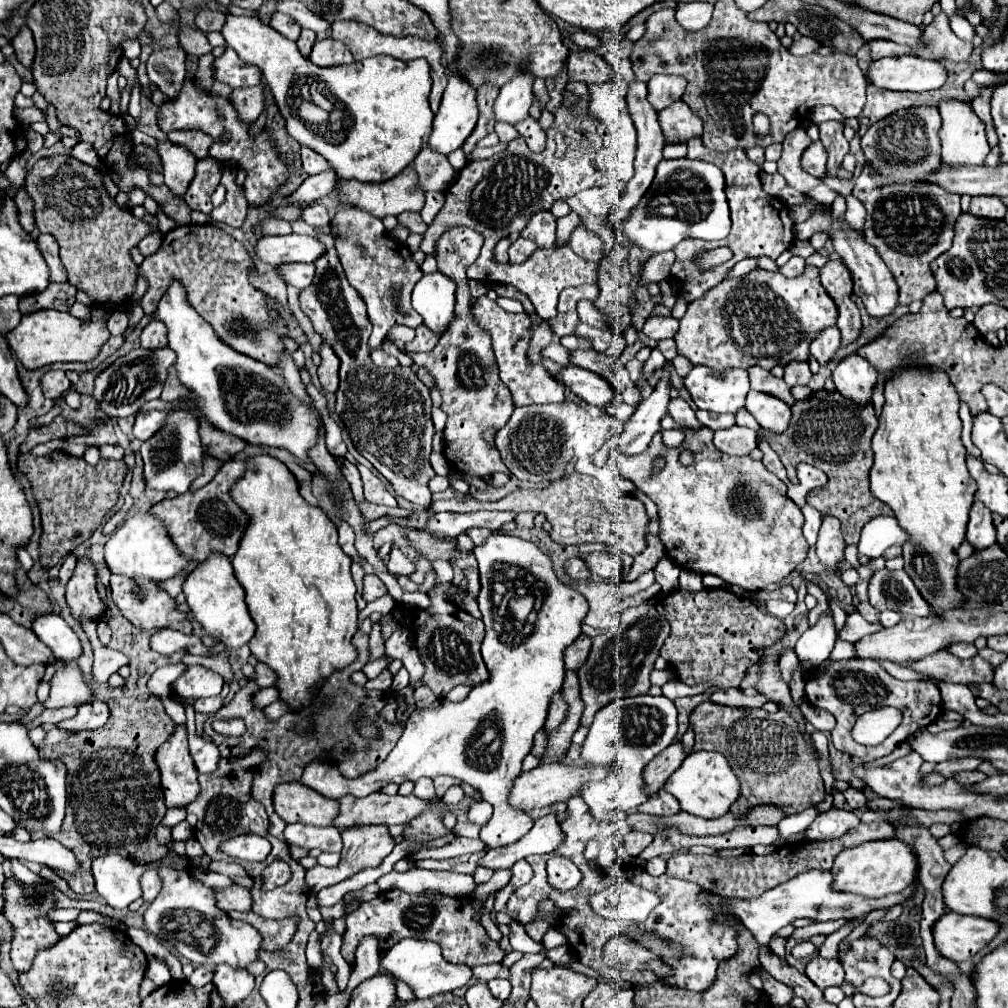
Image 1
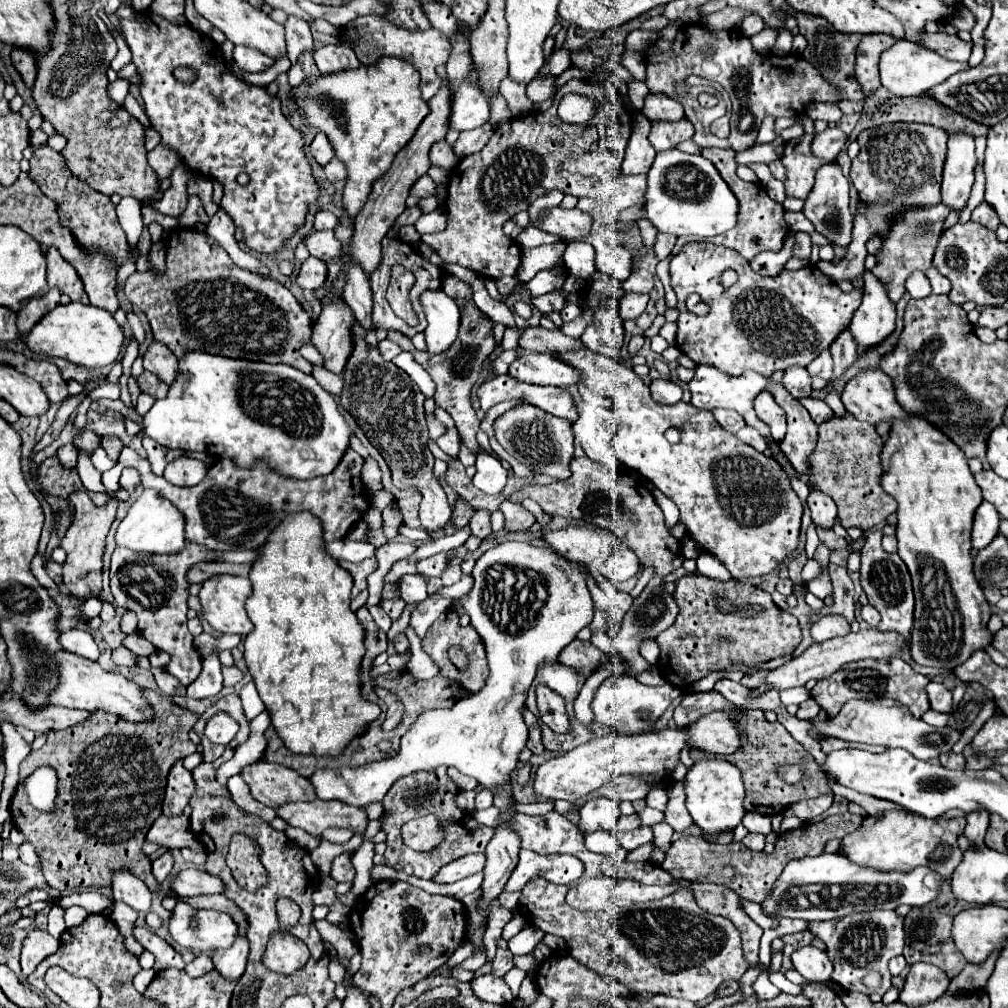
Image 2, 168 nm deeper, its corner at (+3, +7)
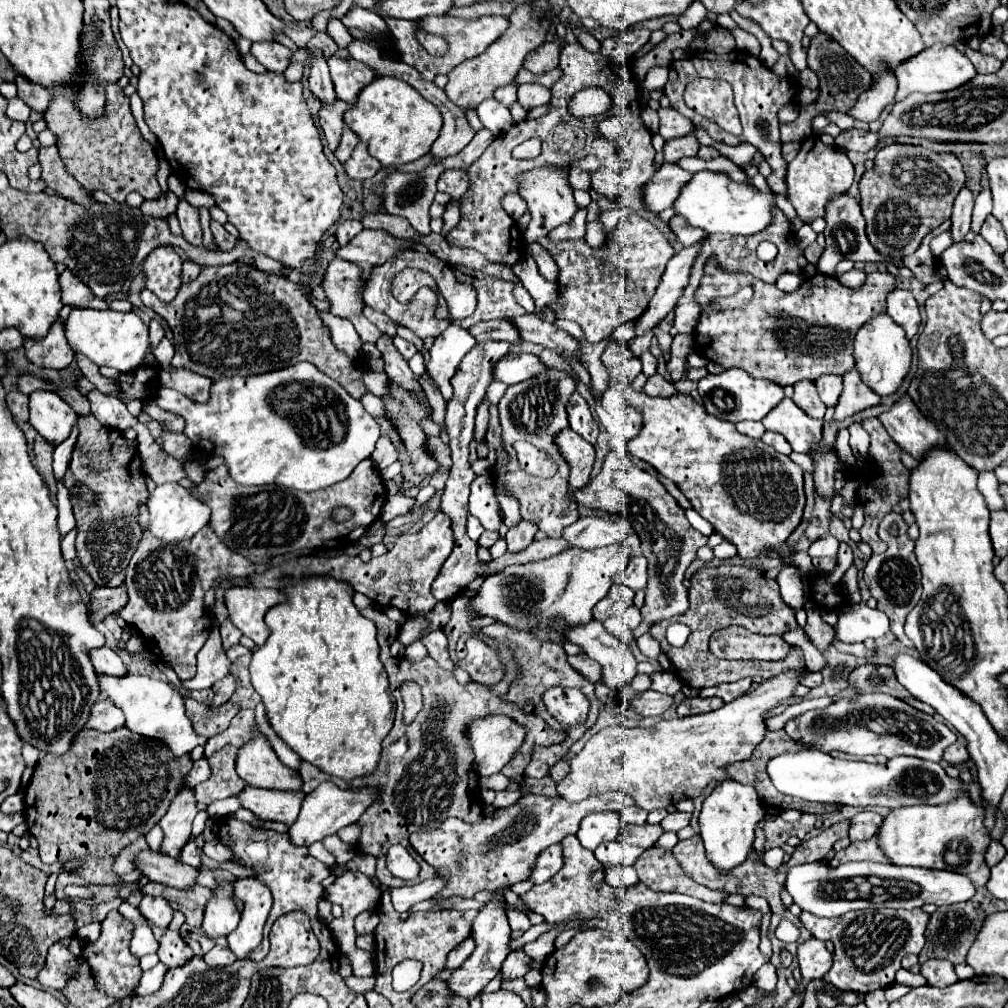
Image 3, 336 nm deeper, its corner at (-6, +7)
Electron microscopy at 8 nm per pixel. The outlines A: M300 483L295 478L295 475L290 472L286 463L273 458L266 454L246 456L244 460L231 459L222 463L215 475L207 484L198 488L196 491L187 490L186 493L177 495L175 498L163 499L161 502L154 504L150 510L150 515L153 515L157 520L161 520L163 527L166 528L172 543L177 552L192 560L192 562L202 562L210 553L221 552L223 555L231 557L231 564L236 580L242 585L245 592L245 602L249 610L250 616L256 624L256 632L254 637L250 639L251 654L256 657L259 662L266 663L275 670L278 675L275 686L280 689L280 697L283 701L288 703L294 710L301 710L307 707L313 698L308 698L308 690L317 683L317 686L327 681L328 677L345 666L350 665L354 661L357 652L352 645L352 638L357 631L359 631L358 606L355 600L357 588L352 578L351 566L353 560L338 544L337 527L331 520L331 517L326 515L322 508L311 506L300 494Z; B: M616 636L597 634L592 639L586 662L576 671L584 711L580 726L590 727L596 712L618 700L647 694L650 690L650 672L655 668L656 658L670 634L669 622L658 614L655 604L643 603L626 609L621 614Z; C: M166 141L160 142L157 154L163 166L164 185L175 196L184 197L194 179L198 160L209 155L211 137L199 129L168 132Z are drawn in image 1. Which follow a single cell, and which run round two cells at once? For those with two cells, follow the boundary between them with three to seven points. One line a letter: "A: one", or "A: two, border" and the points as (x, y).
A: two, border (243, 460), (244, 470), (229, 486), (228, 492), (248, 520), (236, 551), (231, 557)
B: one
C: two, border (167, 138), (171, 142), (180, 143), (185, 146), (197, 160)

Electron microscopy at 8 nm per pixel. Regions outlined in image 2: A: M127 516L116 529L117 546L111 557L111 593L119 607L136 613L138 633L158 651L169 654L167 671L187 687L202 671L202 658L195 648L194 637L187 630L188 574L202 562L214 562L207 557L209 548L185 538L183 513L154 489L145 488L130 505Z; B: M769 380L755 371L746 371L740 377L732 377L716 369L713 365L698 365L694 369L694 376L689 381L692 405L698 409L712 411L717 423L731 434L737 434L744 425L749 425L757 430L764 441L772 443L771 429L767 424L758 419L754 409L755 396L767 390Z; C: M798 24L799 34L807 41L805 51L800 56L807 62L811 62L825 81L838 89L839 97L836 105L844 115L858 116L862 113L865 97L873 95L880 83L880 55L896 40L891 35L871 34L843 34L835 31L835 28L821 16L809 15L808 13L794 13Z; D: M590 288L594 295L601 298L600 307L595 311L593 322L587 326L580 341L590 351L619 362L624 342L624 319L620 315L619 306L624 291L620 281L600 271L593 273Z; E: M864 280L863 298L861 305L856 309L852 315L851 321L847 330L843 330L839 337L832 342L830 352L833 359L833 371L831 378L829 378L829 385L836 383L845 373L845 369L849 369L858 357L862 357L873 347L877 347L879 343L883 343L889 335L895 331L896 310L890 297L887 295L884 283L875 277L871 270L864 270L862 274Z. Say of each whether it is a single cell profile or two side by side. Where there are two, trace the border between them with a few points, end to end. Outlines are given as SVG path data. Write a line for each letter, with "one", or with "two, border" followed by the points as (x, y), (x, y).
A: two, border (186, 540), (179, 550), (169, 553), (133, 551), (130, 548), (117, 546)
B: two, border (712, 411), (718, 407), (731, 408), (742, 417), (746, 424)
C: two, border (862, 36), (856, 47), (854, 75), (865, 96)
D: one
E: two, border (848, 328), (856, 345), (857, 358)

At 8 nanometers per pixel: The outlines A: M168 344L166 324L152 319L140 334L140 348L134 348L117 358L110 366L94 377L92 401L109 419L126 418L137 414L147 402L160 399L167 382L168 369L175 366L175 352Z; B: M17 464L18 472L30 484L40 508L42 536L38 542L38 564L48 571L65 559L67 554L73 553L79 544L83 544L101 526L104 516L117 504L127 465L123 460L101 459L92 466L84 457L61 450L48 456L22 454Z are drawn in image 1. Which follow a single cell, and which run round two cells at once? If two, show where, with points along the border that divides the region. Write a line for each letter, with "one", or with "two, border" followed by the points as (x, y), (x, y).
A: two, border (167, 345), (154, 350), (141, 347)
B: one

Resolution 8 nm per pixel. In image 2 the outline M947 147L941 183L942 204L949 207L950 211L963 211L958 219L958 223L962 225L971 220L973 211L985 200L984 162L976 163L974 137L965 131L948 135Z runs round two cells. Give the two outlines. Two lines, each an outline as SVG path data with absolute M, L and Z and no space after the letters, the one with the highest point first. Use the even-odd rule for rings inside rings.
M956 131L948 135L947 147L941 183L942 204L950 211L963 211L975 182L974 137L965 131Z
M984 162L976 163L975 166L975 182L973 182L973 187L971 187L972 190L969 193L970 197L967 199L966 208L958 219L958 223L961 225L971 220L973 211L985 200L986 178L983 170Z

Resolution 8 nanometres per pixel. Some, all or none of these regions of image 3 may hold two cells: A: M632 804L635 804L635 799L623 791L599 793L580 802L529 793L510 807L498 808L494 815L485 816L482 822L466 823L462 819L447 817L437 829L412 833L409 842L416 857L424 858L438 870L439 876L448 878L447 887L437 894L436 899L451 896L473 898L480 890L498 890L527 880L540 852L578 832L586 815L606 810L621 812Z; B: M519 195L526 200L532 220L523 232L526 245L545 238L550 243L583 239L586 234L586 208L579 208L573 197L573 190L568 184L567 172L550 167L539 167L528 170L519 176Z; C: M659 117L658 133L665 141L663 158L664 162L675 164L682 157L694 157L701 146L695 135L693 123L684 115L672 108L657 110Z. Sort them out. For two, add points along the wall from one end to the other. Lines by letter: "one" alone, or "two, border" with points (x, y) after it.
A: one
B: two, border (579, 208), (567, 223), (556, 226), (546, 238)
C: two, border (693, 132), (679, 136), (666, 140)

